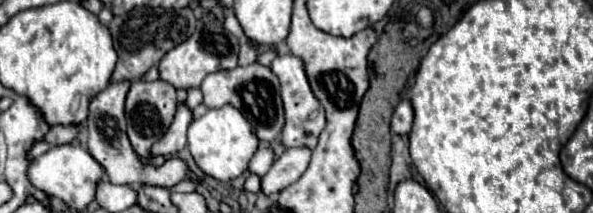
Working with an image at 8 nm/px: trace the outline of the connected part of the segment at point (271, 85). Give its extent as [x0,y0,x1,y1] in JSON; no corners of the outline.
[199,63,285,141]

